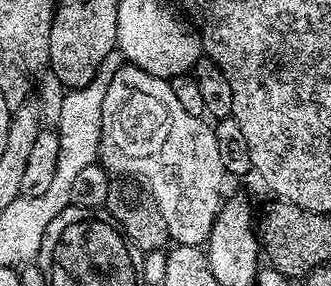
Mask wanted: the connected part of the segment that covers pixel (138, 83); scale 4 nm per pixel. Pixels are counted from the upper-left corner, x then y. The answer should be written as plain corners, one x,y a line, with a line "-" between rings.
130,65
117,69
109,85
109,93
105,93
101,117
103,124
98,162
106,167
112,176
130,177
145,184
157,201
161,214
165,216
165,225
169,225
171,239
176,244
202,248
211,235
215,219
219,216
219,208
225,202
225,172
221,165
220,150
217,149
214,126
200,116
185,113
185,108
177,102
177,96
173,94
168,80
158,79
145,73
140,67

